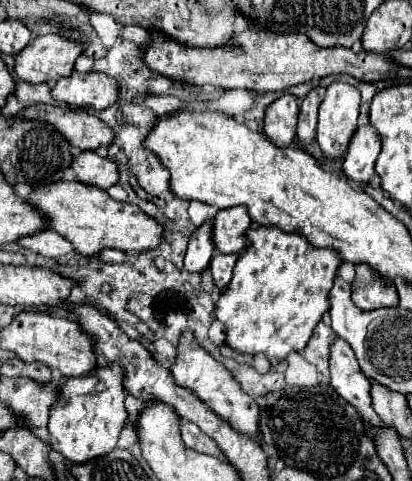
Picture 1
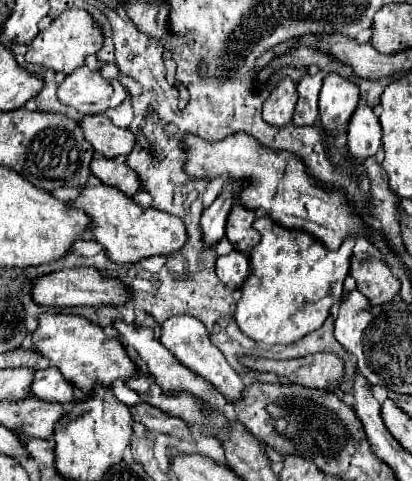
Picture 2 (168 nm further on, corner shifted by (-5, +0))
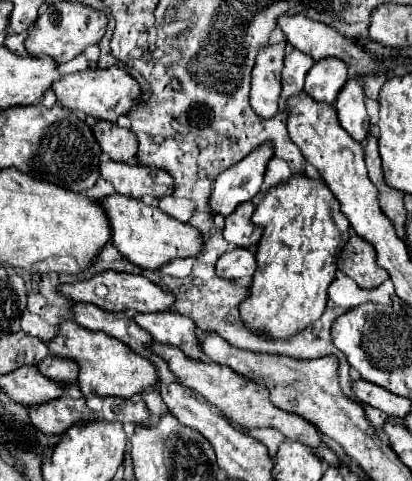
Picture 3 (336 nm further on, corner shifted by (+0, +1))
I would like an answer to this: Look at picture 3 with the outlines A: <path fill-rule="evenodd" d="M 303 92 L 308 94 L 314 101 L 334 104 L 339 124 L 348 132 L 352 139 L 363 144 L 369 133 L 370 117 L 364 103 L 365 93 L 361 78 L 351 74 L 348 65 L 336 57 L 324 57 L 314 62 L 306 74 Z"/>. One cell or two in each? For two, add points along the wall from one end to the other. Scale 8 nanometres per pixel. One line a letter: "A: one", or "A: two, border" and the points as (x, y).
A: two, border (351, 74), (337, 93), (334, 103)

